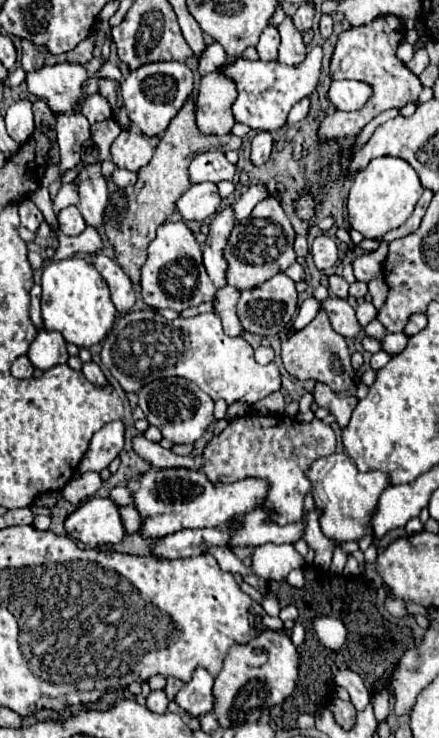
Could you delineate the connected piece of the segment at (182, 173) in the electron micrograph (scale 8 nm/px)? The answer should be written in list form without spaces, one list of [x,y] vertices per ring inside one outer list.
[[[186,101],[162,135],[150,163],[138,171],[138,181],[128,187],[118,187],[114,193],[110,193],[102,221],[102,233],[114,249],[114,257],[122,261],[122,269],[134,285],[140,281],[140,267],[146,261],[146,247],[156,235],[158,225],[162,225],[174,213],[176,201],[190,189],[188,165],[194,155],[210,149],[226,153],[230,149],[238,149],[240,143],[242,139],[232,133],[222,137],[200,133],[194,123],[194,103]]]

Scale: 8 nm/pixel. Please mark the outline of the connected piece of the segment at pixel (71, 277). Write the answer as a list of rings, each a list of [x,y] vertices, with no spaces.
[[[80,257],[52,261],[42,271],[42,317],[48,331],[58,331],[68,343],[92,347],[108,335],[116,321],[116,307],[110,301],[104,277]]]

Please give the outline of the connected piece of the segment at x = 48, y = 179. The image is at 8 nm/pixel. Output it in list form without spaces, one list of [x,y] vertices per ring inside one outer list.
[[[58,115],[56,119],[56,141],[60,149],[60,163],[50,165],[44,173],[42,185],[48,187],[52,181],[60,179],[62,173],[74,169],[80,163],[82,143],[90,139],[90,123],[84,115]]]

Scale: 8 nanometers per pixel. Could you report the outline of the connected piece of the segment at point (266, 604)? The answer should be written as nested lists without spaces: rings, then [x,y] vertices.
[[[264,593],[262,607],[264,607],[264,611],[266,611],[270,617],[278,617],[278,613],[280,613],[280,605],[278,605],[276,597],[274,597],[274,595],[270,595],[270,593]]]

